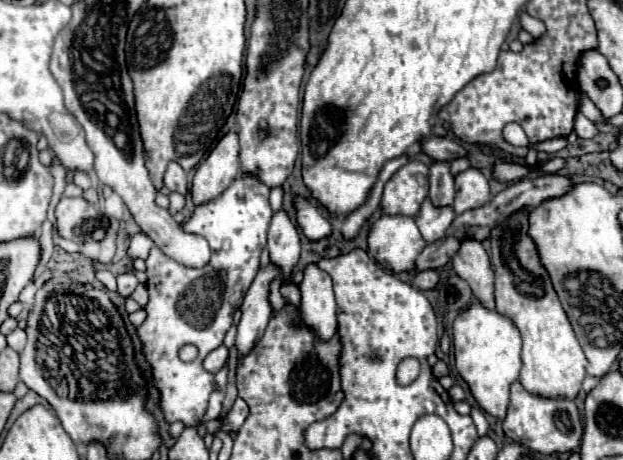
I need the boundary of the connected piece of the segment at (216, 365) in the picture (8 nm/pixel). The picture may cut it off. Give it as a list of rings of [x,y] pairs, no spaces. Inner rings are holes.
[[[221,345],[221,347],[213,349],[213,351],[206,356],[203,367],[205,367],[211,375],[217,375],[217,373],[223,369],[225,361],[227,361],[227,347]]]

